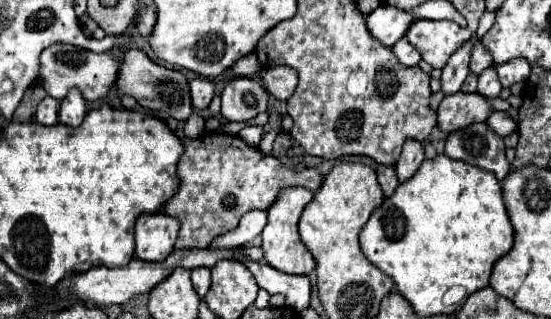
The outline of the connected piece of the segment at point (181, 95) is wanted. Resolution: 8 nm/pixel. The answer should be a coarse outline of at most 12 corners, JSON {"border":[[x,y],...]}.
{"border":[[141,49],[121,53],[113,89],[187,121],[187,77]]}

